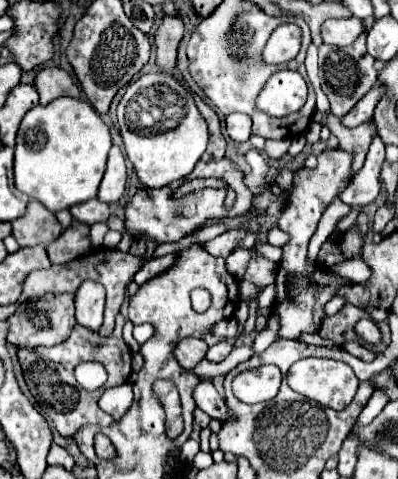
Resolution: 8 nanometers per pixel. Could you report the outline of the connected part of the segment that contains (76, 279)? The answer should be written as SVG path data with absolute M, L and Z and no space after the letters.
M100 248L98 252L92 254L84 254L82 258L76 258L68 264L52 264L46 270L36 270L32 272L26 282L24 282L24 292L22 292L22 300L28 302L32 298L44 296L44 294L75 294L81 283L85 280L96 280L106 288L106 312L104 312L104 328L102 334L110 334L114 328L114 316L120 312L120 306L126 298L126 288L128 282L132 282L134 274L142 268L142 264L146 260L154 258L152 254L142 254L142 256L134 256L130 252L120 252L114 248Z

